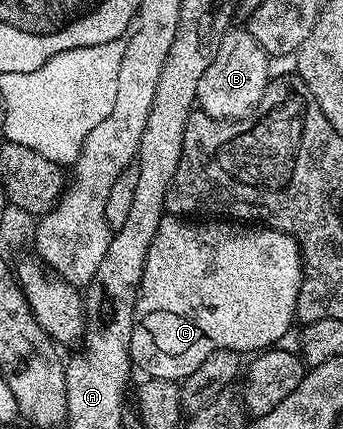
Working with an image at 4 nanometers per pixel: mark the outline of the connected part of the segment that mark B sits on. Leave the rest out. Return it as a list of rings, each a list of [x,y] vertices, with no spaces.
[[[226,29],[207,72],[203,72],[203,80],[199,80],[197,106],[212,118],[240,120],[250,117],[271,81],[269,60],[270,55],[257,43],[255,36],[249,34],[248,29]]]

